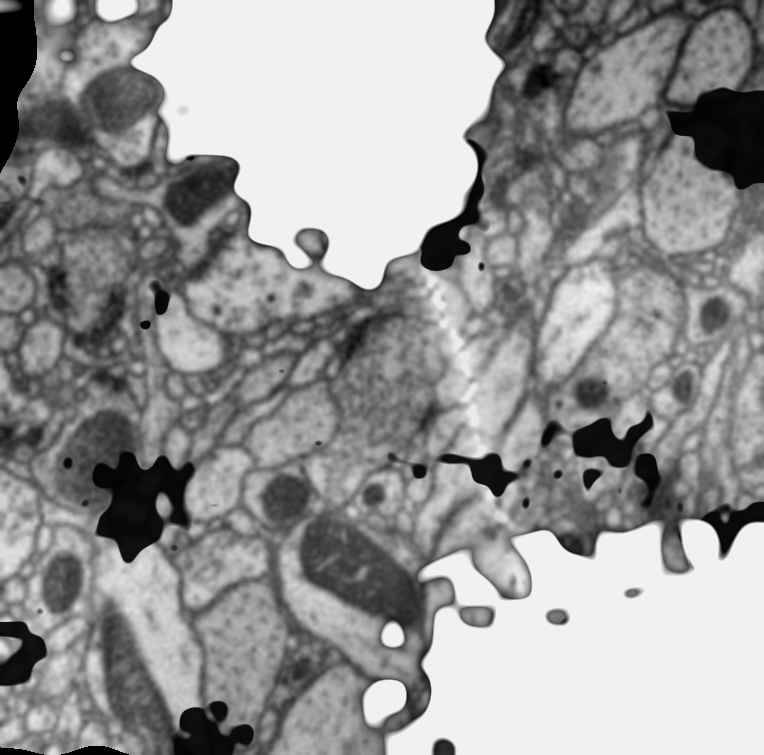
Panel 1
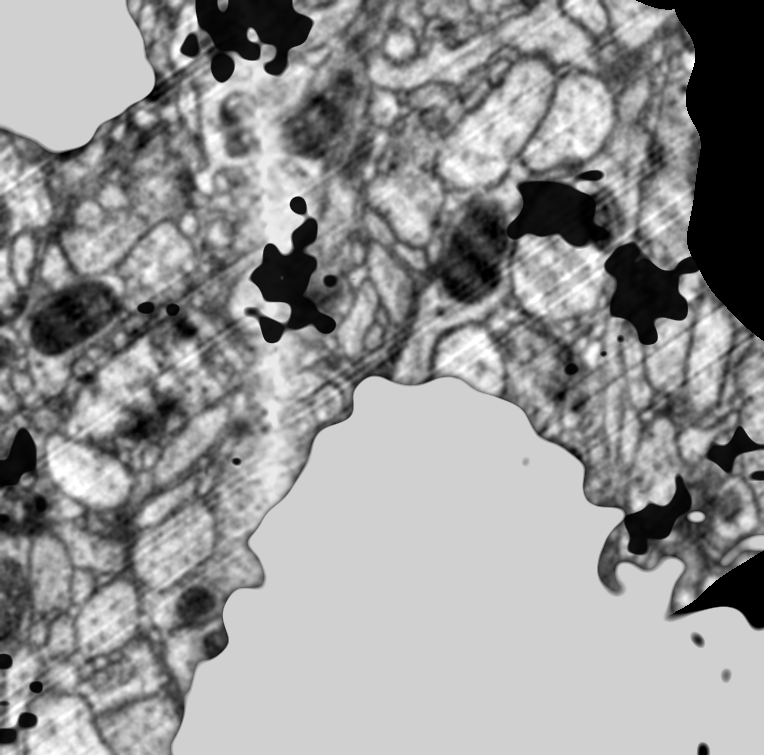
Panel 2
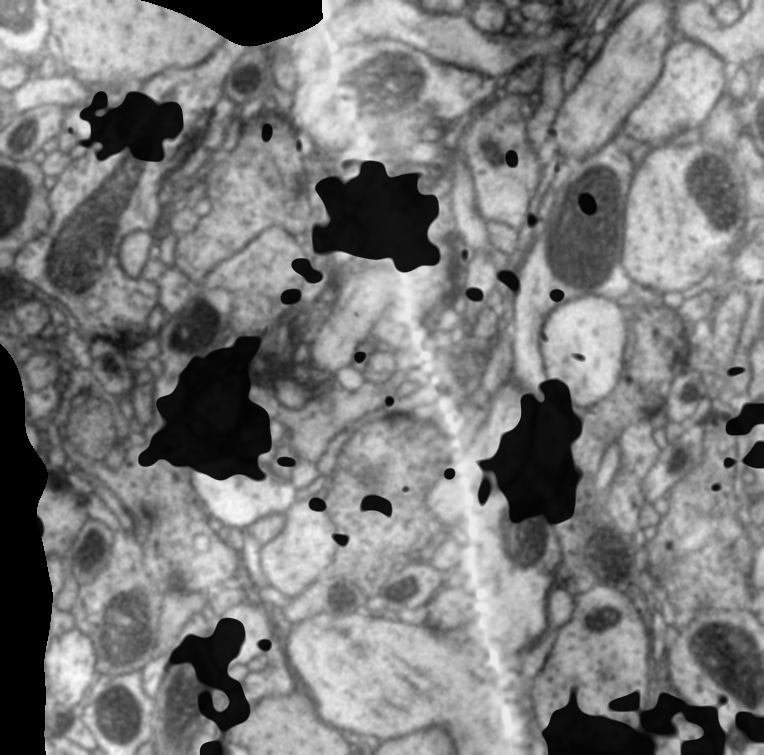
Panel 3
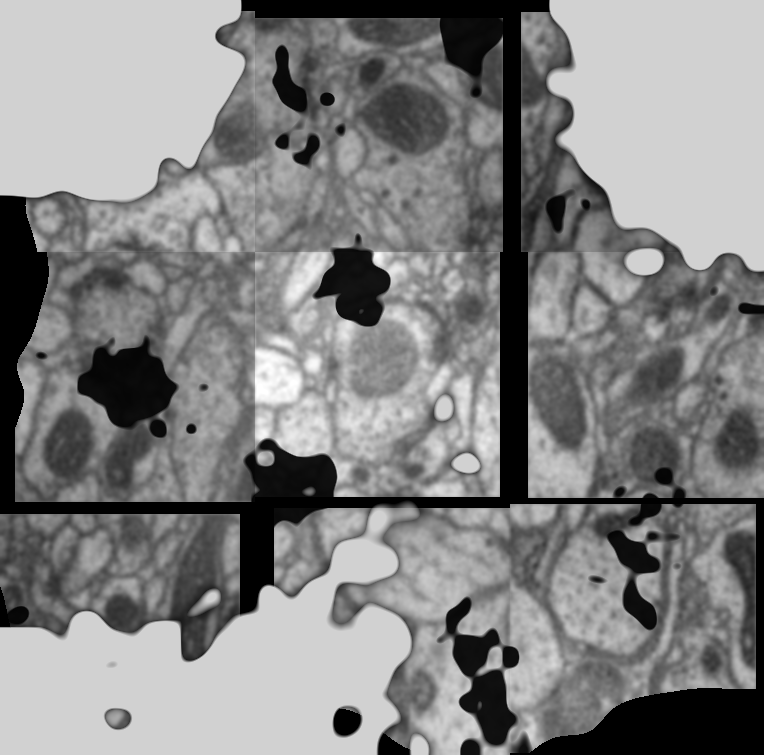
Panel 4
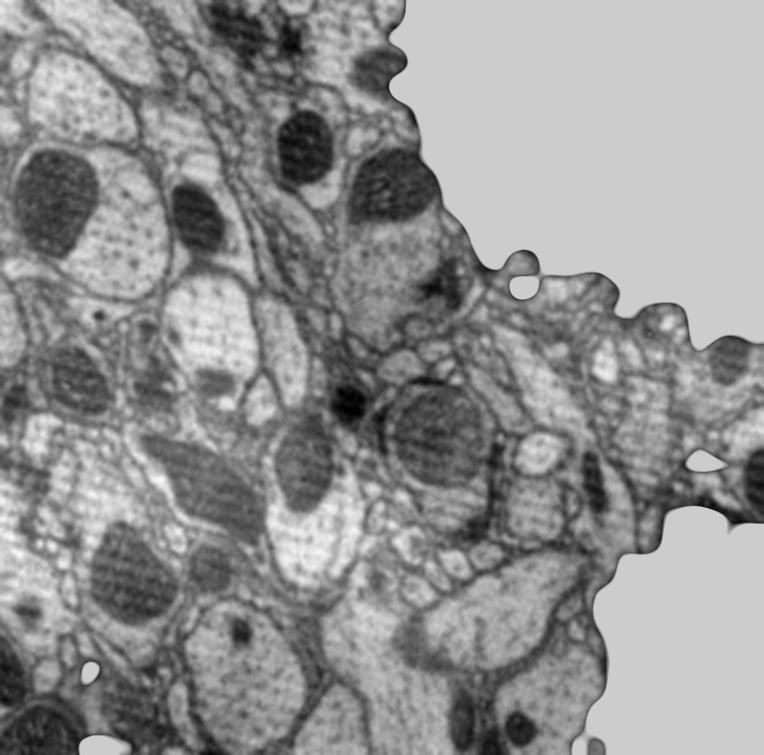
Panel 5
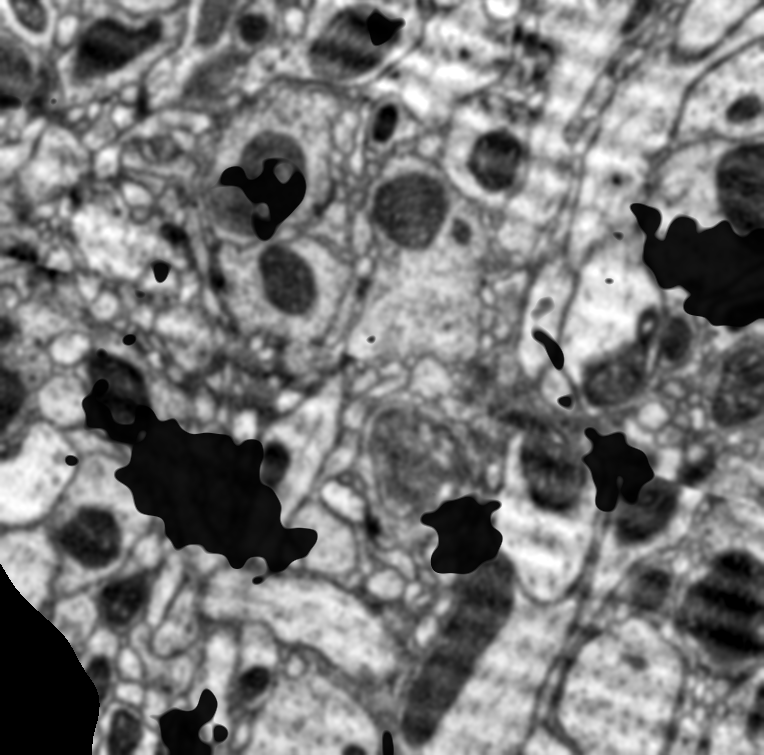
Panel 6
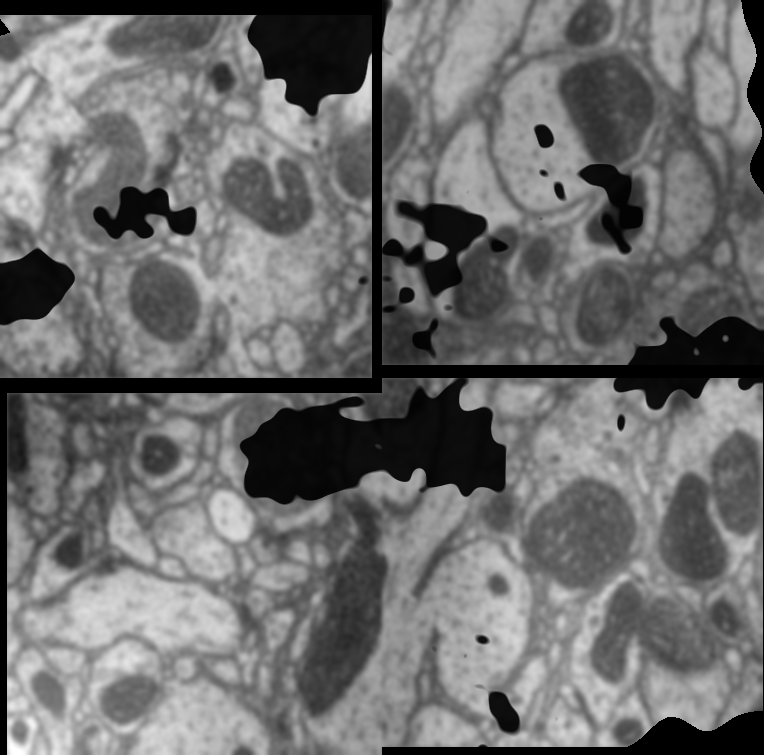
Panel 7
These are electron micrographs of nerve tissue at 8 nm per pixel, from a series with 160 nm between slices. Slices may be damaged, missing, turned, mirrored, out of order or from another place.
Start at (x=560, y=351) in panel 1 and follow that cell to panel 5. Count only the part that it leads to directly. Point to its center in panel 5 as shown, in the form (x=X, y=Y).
(x=207, y=325)

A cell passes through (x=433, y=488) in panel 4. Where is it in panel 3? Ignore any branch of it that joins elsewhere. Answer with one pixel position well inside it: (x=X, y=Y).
(x=447, y=612)

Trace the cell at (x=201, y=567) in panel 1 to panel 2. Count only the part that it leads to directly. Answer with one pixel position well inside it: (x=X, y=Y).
(x=138, y=676)

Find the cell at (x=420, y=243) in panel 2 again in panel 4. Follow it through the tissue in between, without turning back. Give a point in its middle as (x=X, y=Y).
(x=496, y=66)

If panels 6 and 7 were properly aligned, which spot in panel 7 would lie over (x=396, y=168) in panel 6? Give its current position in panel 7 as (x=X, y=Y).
(x=231, y=139)

